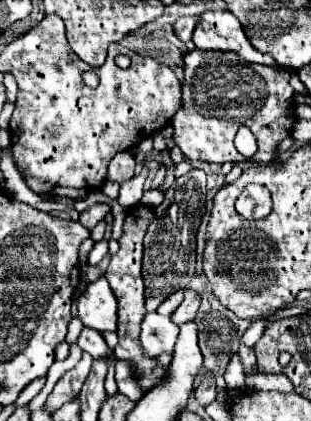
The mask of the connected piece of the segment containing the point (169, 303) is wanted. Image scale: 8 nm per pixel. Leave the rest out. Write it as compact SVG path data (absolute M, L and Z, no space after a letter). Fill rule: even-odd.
M175 292L157 308L157 312L163 314L163 316L171 316L177 310L177 306L181 304L181 300L183 300L183 292Z

